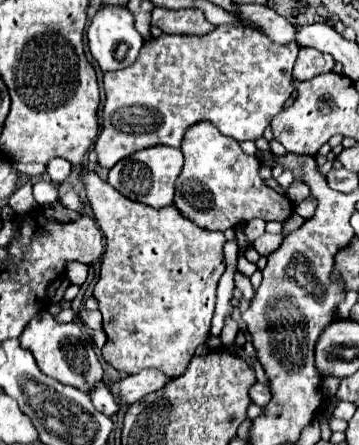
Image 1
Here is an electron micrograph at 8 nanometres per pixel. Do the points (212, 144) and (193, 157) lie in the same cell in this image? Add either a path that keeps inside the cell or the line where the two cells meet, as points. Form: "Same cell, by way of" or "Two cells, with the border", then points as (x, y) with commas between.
Same cell, by way of (204, 155)

